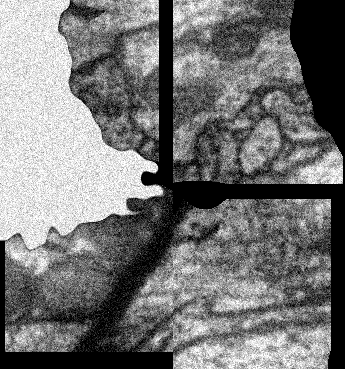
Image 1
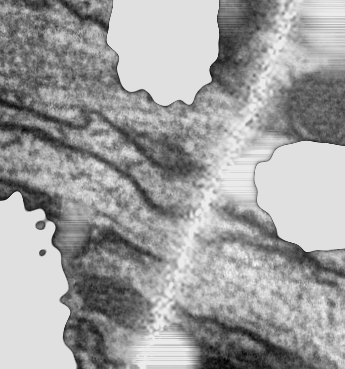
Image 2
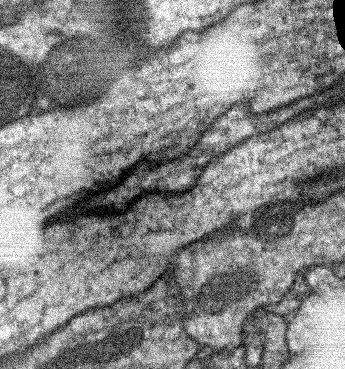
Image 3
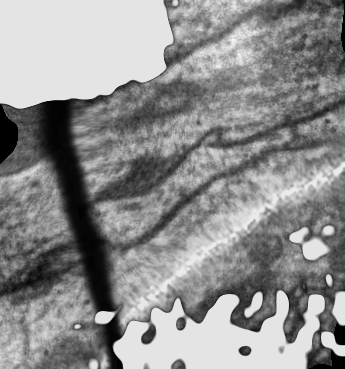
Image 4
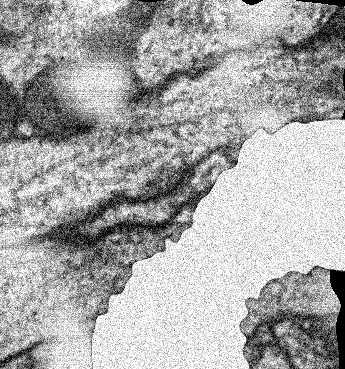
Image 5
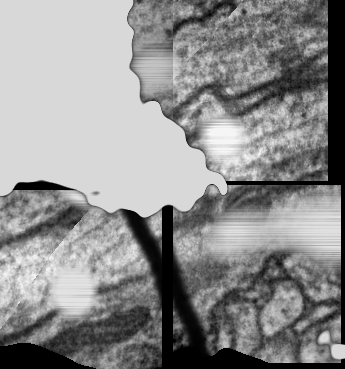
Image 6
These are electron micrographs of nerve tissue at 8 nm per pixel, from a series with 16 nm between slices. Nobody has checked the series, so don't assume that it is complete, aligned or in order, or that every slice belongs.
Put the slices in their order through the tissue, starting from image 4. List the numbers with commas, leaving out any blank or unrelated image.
4, 2, 1, 3, 6, 5

